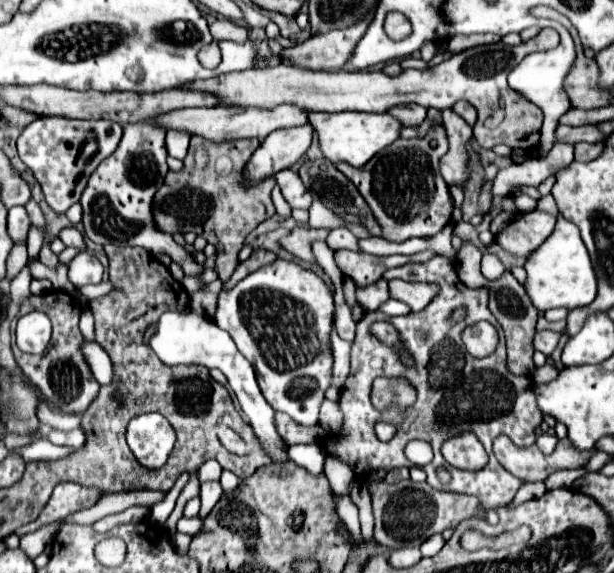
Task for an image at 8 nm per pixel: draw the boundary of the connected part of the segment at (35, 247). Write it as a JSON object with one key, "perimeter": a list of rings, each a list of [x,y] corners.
{"perimeter":[[[30,227],[30,233],[28,233],[28,255],[30,257],[36,257],[40,253],[40,247],[42,247],[42,241],[44,241],[44,233],[40,227]]]}

